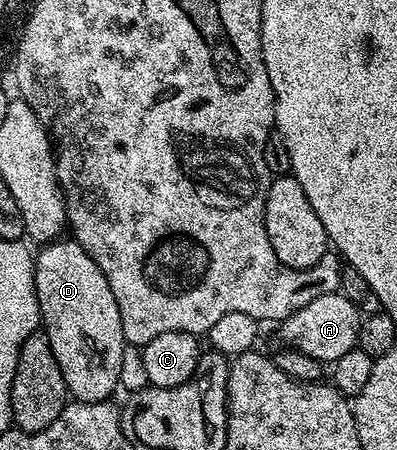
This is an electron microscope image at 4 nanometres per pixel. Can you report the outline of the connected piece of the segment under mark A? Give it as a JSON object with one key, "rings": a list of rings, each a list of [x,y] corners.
{"rings":[[[343,293],[317,297],[317,301],[309,301],[305,309],[293,313],[288,319],[282,320],[278,324],[279,335],[284,339],[286,346],[293,351],[309,353],[309,357],[318,359],[324,365],[334,365],[338,359],[345,357],[345,353],[353,350],[359,342],[359,321],[361,311],[355,308],[355,303],[351,299],[346,299]]]}

